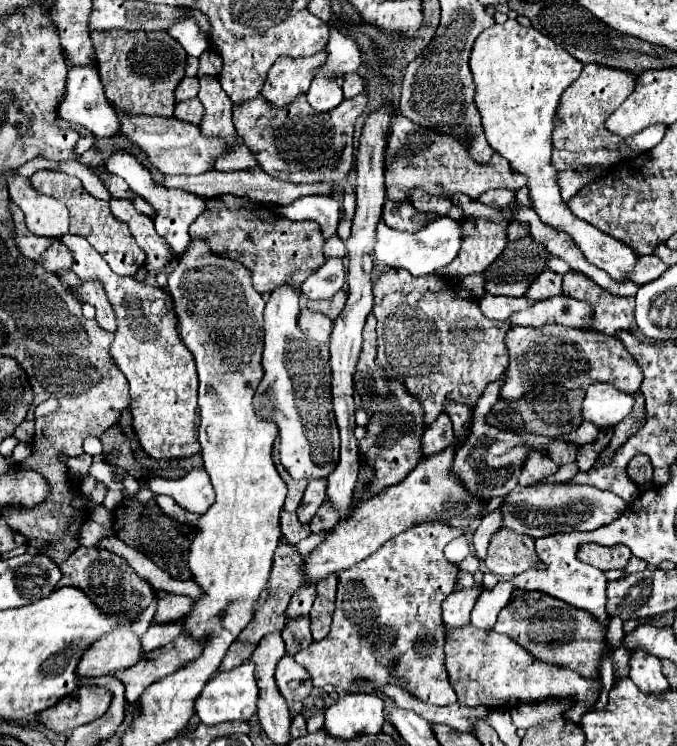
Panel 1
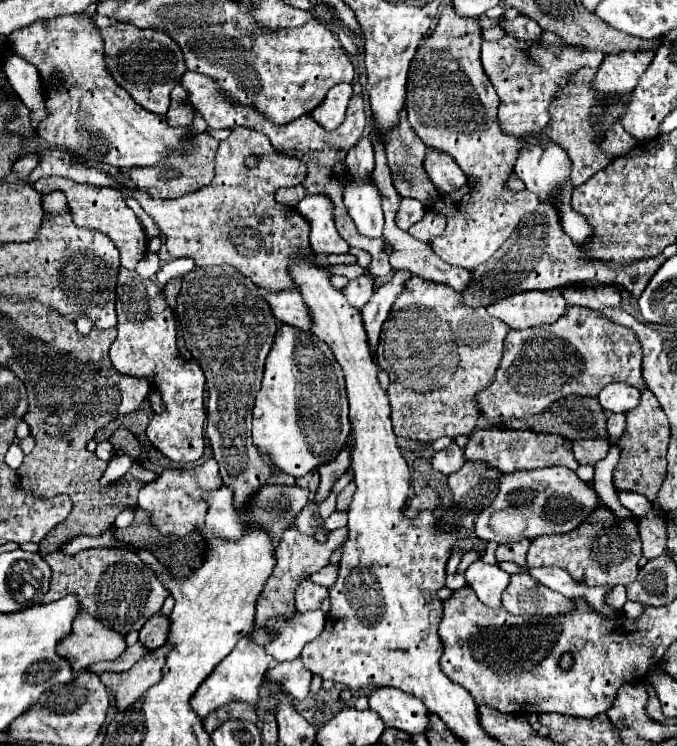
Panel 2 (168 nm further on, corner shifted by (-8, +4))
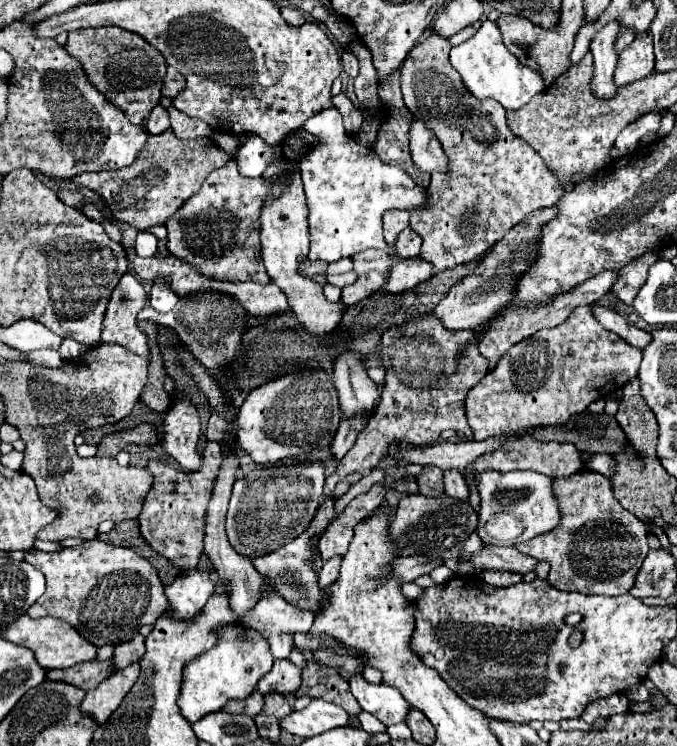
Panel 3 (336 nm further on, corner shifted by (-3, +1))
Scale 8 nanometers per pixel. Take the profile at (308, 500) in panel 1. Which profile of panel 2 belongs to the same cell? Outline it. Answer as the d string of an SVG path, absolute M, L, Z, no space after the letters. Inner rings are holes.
M344 444L344 448L338 452L338 456L334 460L330 460L330 462L326 462L318 468L320 486L318 486L318 492L316 492L316 500L324 498L324 494L328 494L328 490L332 490L336 478L350 468L350 452L348 450L350 448Z

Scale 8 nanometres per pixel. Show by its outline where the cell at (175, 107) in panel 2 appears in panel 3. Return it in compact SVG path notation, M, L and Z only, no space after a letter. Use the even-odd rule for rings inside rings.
M157 105L153 111L151 111L151 117L147 123L143 123L143 127L147 129L147 133L151 135L159 135L163 131L167 131L171 127L171 121L169 121L169 115L167 115L167 109L163 109L161 105Z

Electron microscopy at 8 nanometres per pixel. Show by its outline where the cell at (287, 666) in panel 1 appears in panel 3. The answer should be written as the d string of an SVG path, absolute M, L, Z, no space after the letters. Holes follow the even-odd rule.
M287 659L275 661L273 669L263 675L257 683L257 691L261 695L267 693L283 693L283 695L291 695L299 689L301 685L301 671Z

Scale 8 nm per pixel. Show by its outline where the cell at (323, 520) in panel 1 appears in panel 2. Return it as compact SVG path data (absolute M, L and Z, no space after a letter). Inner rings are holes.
M350 482L342 492L340 492L340 498L338 498L338 512L344 512L350 502L352 502L352 496L354 496L354 490L356 490L356 484Z

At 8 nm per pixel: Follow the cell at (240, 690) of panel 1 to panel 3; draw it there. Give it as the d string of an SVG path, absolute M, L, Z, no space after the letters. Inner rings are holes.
M223 627L221 641L211 651L195 657L183 669L183 687L179 695L179 709L189 723L199 721L201 717L219 711L229 701L243 701L253 691L257 681L271 669L273 657L269 653L267 641L245 627Z

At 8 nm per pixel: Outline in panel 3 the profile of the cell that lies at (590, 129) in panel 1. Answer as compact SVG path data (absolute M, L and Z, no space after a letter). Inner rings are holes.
M649 31L637 35L635 41L619 53L619 65L615 67L615 85L629 85L653 73L653 37Z

